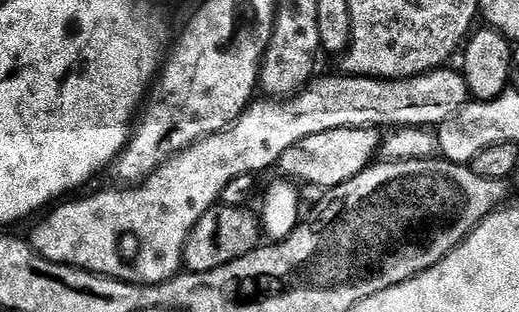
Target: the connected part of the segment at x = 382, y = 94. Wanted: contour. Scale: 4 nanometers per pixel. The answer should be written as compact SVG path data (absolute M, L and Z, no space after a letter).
M438 69L435 71L426 71L423 75L412 75L409 79L367 79L364 75L338 73L334 79L314 78L308 89L302 90L292 97L282 98L280 100L282 103L260 103L260 101L254 101L246 107L244 113L242 113L231 126L215 132L214 135L209 135L206 139L200 139L197 143L192 143L192 145L186 147L184 151L181 151L173 156L173 158L167 160L166 163L158 168L157 171L153 172L148 179L140 180L139 185L125 185L125 188L123 188L122 191L97 191L94 195L87 196L86 199L70 198L68 201L65 201L70 201L70 203L62 202L60 205L57 205L62 205L62 207L54 206L52 210L48 212L50 215L34 229L33 239L31 238L31 246L37 254L43 256L47 261L51 261L52 263L62 263L65 267L77 267L80 271L90 271L93 275L106 275L107 277L118 279L124 283L139 283L142 285L165 283L168 279L172 279L174 275L182 270L183 260L185 258L185 246L187 245L187 237L191 233L191 229L195 229L195 225L203 217L203 213L207 213L215 206L218 200L220 200L225 186L231 181L235 181L235 177L239 177L240 175L256 176L258 174L257 171L265 171L268 167L276 168L278 164L280 164L283 153L287 153L287 149L291 149L291 145L303 141L303 137L311 137L315 133L323 133L324 131L330 131L331 129L343 129L344 127L375 127L378 129L386 129L385 127L393 127L389 129L436 128L438 125L447 122L459 108L465 106L471 99L469 86L467 85L464 74L462 74L460 70L449 70L450 69Z

